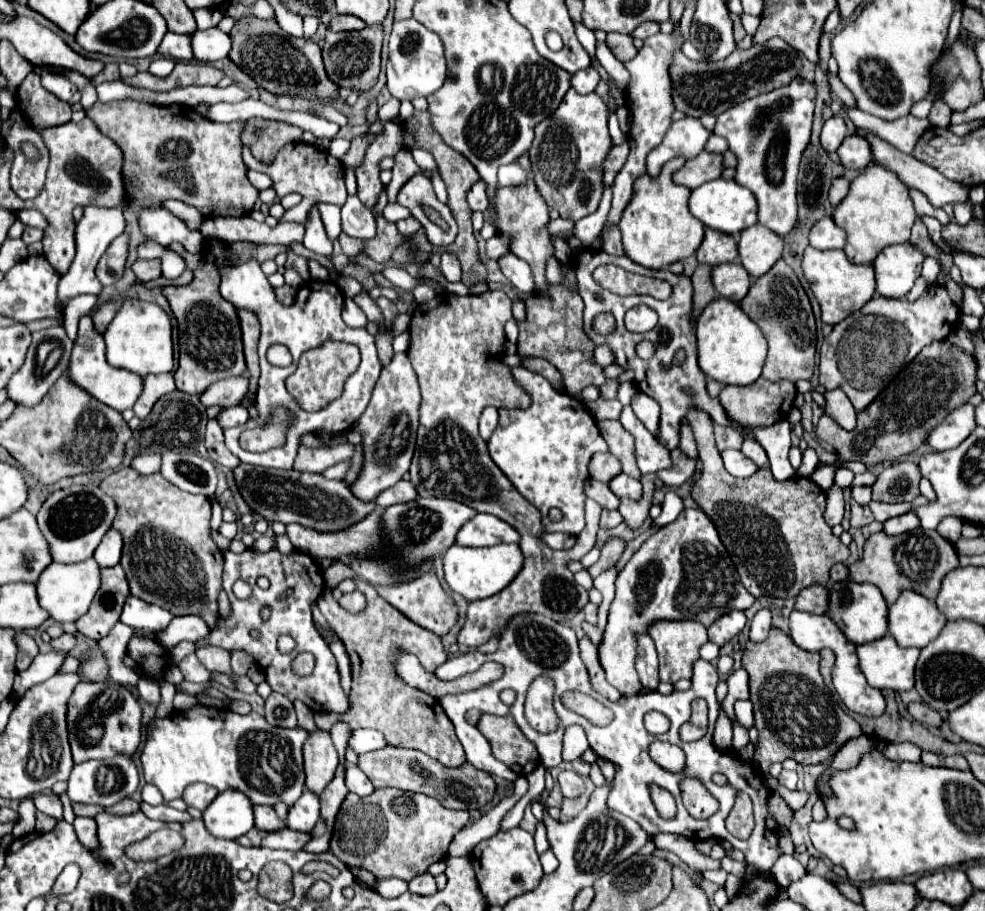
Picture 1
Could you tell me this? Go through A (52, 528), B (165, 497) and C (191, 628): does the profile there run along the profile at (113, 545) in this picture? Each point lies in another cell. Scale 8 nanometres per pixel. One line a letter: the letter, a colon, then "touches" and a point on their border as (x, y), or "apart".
A: touches (100, 542)
B: touches (122, 542)
C: apart

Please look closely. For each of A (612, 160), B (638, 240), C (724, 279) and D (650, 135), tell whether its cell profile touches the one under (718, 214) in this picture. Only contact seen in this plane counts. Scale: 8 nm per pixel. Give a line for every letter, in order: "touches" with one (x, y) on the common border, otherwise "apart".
A: apart
B: touches (692, 214)
C: apart
D: apart

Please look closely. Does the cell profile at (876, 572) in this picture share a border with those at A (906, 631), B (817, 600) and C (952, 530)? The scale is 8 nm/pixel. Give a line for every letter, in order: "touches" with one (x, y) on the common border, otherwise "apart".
A: touches (914, 591)
B: apart
C: touches (944, 537)

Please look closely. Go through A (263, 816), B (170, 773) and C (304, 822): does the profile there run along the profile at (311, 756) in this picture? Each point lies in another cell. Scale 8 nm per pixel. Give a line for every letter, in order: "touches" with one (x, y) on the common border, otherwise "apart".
A: apart
B: touches (303, 760)
C: touches (312, 791)

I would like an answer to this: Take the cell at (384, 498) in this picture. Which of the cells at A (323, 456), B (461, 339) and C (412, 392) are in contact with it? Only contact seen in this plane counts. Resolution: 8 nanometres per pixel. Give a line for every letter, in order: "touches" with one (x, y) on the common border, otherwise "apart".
A: apart
B: touches (414, 487)
C: touches (386, 488)

